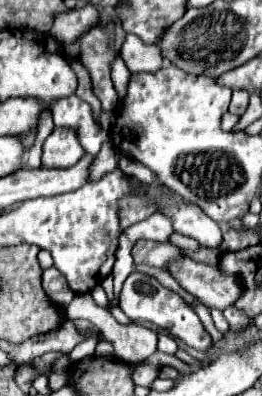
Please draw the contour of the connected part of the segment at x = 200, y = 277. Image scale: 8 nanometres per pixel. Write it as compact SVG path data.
M188 256L172 262L170 274L184 290L198 296L206 306L218 310L232 306L244 292L244 284L236 280L236 276L226 274L220 268L198 264Z

